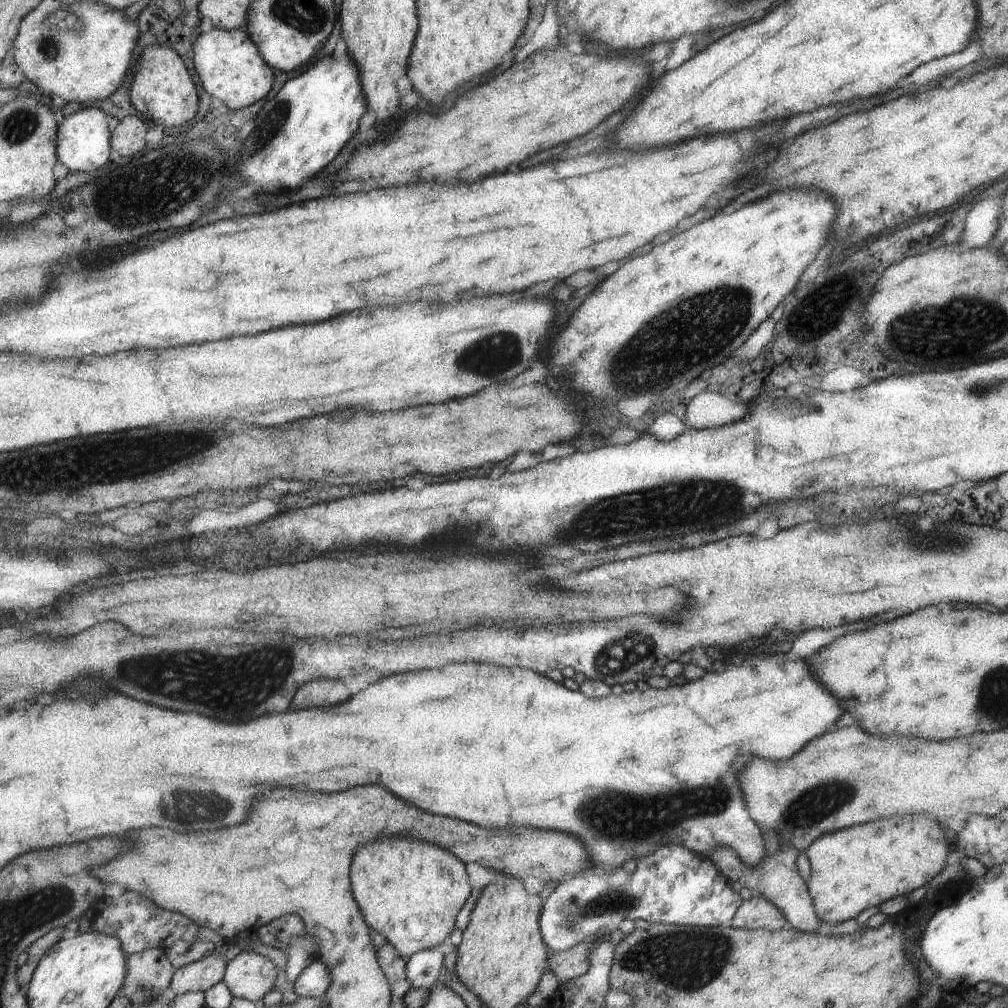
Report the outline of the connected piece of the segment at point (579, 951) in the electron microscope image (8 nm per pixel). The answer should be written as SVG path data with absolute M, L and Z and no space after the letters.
M585 940L583 944L577 944L575 948L567 950L567 952L555 952L553 958L549 960L551 962L551 970L555 974L559 974L563 986L569 984L571 980L577 980L581 976L585 976L585 972L589 972L591 968L591 950L593 950L593 944L591 940Z

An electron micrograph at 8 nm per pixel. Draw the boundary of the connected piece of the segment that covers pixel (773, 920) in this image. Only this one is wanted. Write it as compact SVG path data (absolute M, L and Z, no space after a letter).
M753 896L741 904L737 914L725 926L743 928L743 930L779 932L787 928L787 918L783 912L779 912L777 906L773 906L763 896Z

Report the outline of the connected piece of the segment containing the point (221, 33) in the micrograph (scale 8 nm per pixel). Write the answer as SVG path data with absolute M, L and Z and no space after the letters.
M213 28L209 34L201 34L193 46L195 64L199 78L209 96L221 100L231 110L245 110L259 104L275 90L277 70L263 58L259 44L251 38L249 30L219 30Z

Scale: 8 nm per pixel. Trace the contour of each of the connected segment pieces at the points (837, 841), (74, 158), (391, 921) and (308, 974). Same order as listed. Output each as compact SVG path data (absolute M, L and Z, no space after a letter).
M889 816L819 836L805 850L805 856L811 864L811 878L807 880L807 888L813 896L815 912L821 922L839 924L843 920L847 922L849 918L855 918L855 914L859 914L867 906L877 906L887 898L901 896L915 888L927 886L937 874L941 874L939 870L943 868L945 858L949 858L947 852L949 844L945 832L933 816Z
M85 108L73 116L65 116L59 132L59 158L71 172L95 172L111 162L113 136L115 132L109 126L109 114L99 108Z
M389 836L385 840L365 844L357 850L359 856L355 852L355 862L351 866L355 898L363 908L367 924L381 932L389 942L393 942L403 956L411 958L419 950L431 950L457 928L459 912L467 906L467 900L471 900L475 890L469 884L465 862L459 856L455 856L451 850L443 846L413 840L407 836Z
M317 960L295 982L295 994L311 998L327 998L331 986L333 986L333 970L329 970L325 962Z

